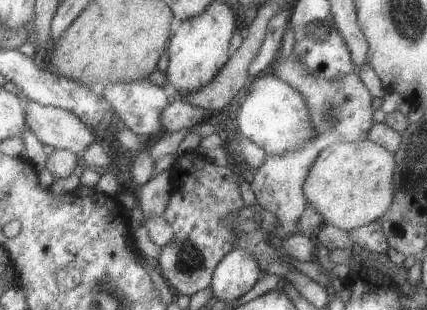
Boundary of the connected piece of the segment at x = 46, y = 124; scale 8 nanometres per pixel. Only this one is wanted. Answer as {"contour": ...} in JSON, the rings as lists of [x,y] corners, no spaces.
{"contour":[[[30,99],[24,105],[29,129],[42,143],[52,145],[55,150],[70,150],[77,154],[97,140],[94,131],[68,110]]]}

